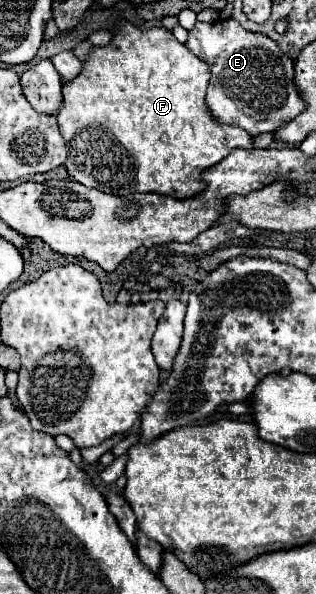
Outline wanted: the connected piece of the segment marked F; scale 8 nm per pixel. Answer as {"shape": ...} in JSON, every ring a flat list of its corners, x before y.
{"shape":[[120,19,114,23,112,41,104,47,92,47,82,61,80,73,62,85,62,109,58,111,60,133,66,141,68,175,90,187,110,195,128,195,136,191,154,191,176,199,186,199,204,189,200,173,220,163,232,149,252,149,252,137,244,129,214,123,204,97,210,79,210,67,190,53,186,45,176,41,172,31,164,27,140,29]]}

